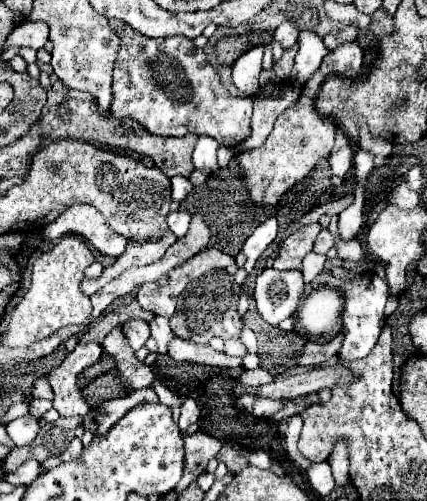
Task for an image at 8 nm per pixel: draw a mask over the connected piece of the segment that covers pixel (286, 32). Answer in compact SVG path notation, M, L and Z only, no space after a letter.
M284 22L284 24L280 24L280 26L276 28L274 40L276 40L284 50L288 50L288 48L292 48L292 46L296 44L298 34L300 34L300 30L298 30L292 22Z

